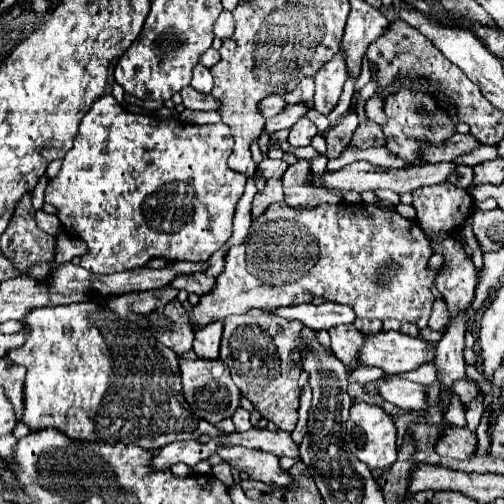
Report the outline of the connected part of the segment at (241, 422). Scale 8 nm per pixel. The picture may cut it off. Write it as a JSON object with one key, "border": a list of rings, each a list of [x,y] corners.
{"border":[[[238,409],[238,413],[232,417],[234,425],[236,425],[236,431],[248,431],[252,427],[250,423],[250,413],[246,409]]]}

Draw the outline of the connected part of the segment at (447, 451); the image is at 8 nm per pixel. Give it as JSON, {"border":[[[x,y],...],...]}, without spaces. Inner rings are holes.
{"border":[[[448,427],[440,435],[440,439],[434,445],[434,451],[442,457],[452,459],[468,459],[476,451],[476,433],[472,433],[468,427]]]}

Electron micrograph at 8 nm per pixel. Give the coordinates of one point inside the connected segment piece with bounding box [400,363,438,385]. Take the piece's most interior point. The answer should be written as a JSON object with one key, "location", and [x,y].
{"location":[424,375]}

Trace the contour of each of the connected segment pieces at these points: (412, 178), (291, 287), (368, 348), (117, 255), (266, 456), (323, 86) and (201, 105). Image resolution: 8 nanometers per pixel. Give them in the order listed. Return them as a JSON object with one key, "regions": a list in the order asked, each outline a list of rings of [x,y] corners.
{"regions":[[[[356,161],[356,163],[346,165],[344,169],[334,171],[334,173],[330,173],[330,171],[322,173],[322,175],[312,173],[308,177],[308,181],[314,187],[324,187],[324,189],[340,189],[340,191],[356,191],[356,193],[376,191],[376,189],[390,189],[390,191],[396,191],[396,193],[402,195],[402,193],[412,193],[414,189],[420,189],[420,187],[426,187],[426,185],[436,185],[436,183],[446,181],[446,177],[450,175],[450,171],[454,167],[456,167],[454,163],[434,163],[434,165],[426,163],[422,167],[410,167],[410,169],[388,169],[388,167],[372,165],[368,161]]],[[[284,201],[272,203],[256,221],[252,221],[246,243],[230,247],[226,269],[216,279],[216,287],[208,295],[202,295],[200,303],[192,307],[192,325],[198,323],[204,327],[210,321],[222,321],[228,315],[240,315],[254,307],[272,311],[278,307],[312,303],[316,297],[324,297],[326,301],[352,307],[358,319],[400,319],[426,329],[434,303],[430,287],[434,285],[436,271],[428,267],[428,259],[434,251],[418,223],[400,217],[396,209],[388,209],[386,205],[388,203],[382,207],[322,203],[316,207],[290,207]]],[[[378,331],[374,335],[364,337],[364,345],[358,349],[358,365],[362,367],[380,367],[386,375],[400,375],[412,369],[418,369],[420,365],[432,361],[434,347],[420,337],[402,335],[400,331]]],[[[104,95],[84,115],[74,147],[62,159],[58,175],[48,181],[44,201],[56,207],[64,229],[86,243],[88,253],[82,255],[80,265],[92,273],[128,271],[144,267],[150,259],[210,259],[232,235],[234,209],[246,185],[246,177],[226,165],[232,145],[230,127],[224,123],[188,125],[178,119],[134,115],[124,111],[112,95]]],[[[226,447],[218,451],[218,455],[236,467],[238,471],[246,471],[252,479],[258,479],[276,489],[290,489],[292,475],[280,467],[280,459],[276,455],[264,451],[246,451],[244,447]]],[[[338,53],[334,59],[330,59],[326,65],[320,67],[320,71],[314,75],[316,85],[316,111],[322,115],[328,115],[342,93],[344,81],[346,81],[346,61]]],[[[184,87],[180,93],[182,93],[186,109],[196,109],[196,111],[218,111],[220,109],[220,101],[212,95],[198,93],[192,87]]]]}

